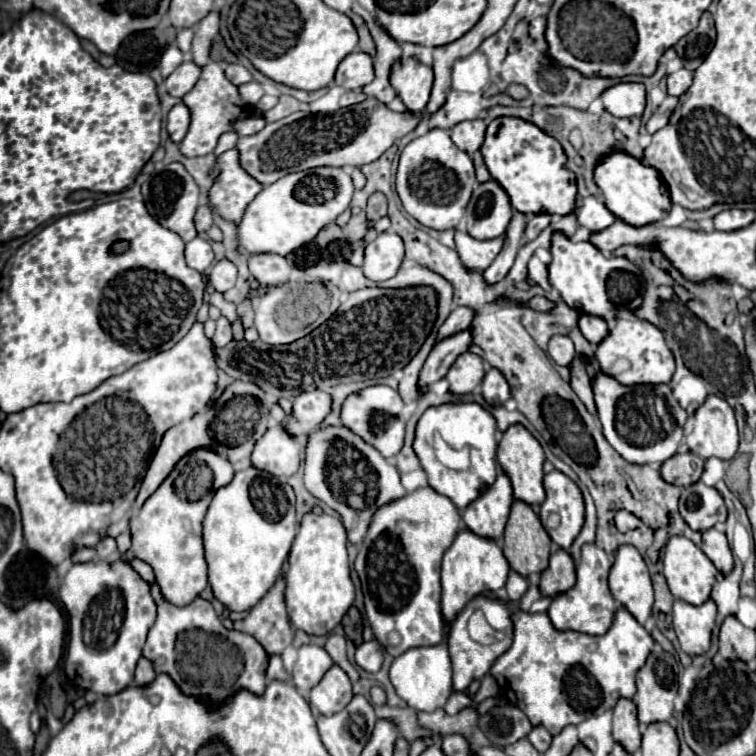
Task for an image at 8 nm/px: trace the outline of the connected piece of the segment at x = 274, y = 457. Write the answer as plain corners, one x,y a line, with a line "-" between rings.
283,426
269,428
263,438
255,444
249,464
265,470
277,478
289,478
299,468
301,444
297,438
289,436

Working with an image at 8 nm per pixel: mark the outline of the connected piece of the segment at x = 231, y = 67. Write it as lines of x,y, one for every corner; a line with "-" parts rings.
225,64
225,74
235,86
241,86
241,84
247,84
253,80
251,74
247,72
247,68
241,64

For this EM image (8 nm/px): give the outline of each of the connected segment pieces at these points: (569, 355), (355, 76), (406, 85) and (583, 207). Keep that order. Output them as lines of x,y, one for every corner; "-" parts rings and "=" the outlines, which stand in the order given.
553,336
549,340
549,356
555,360
557,366
571,366
573,358
575,358
575,346
573,340
569,340
567,336
=
351,52
337,68
335,84
345,90
359,90
375,78
371,56
365,52
=
403,58
391,70
391,86
397,90
397,96
403,100
407,110
417,114
425,110
429,102
433,70
413,58
=
587,196
577,200
577,222
589,232
601,232
609,228
615,220
617,218
607,210
607,206
599,198

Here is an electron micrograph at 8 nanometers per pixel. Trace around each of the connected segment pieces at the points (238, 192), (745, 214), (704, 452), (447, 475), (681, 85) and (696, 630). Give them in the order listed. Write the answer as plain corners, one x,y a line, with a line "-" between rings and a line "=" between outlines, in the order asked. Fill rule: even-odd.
227,150
217,160
221,164
221,174
209,192
209,200
223,218
239,222
245,208
263,186
239,166
237,150
=
729,208
729,210
723,210
719,212
715,218
713,218
713,224
717,230
725,230
725,232
731,232
731,230
739,230
747,224
751,224
755,218
755,212
753,210
739,210
739,208
=
709,396
687,426
687,444
693,454
707,460
717,456
731,460
737,454
739,438
733,408
719,396
=
441,404
441,406
433,406
417,422
413,450
415,450
415,454
421,462
421,468
427,472
429,486
435,492
447,496
459,510
469,506
469,502
477,500
497,478
497,462
495,462
497,440
495,440
495,432
497,432
495,418
491,416
491,412
487,412
479,404
-
433,432
439,432
441,438
453,448
469,446
471,448
471,466
467,470
445,468
433,454
=
685,68
669,74
669,78
667,78
667,90
669,90
669,94
671,96
681,96
691,86
691,78
693,78
691,72
685,70
=
711,598
701,606
693,606
689,602
675,600
673,628
675,628
681,648
689,656
699,656
709,650
715,616
717,616
717,604

